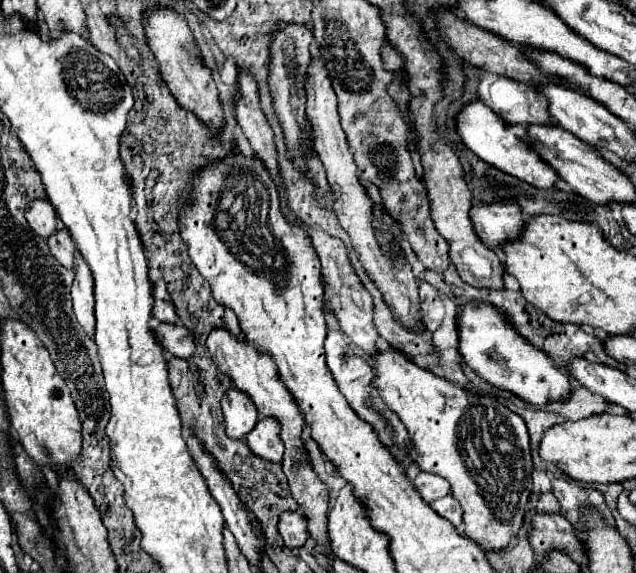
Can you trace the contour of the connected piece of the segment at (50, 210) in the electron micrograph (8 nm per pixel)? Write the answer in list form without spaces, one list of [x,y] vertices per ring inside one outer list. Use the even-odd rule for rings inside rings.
[[[36,198],[30,202],[28,210],[26,210],[26,220],[30,222],[32,230],[42,236],[48,238],[54,230],[56,230],[56,210],[52,206],[50,200],[46,198]]]

